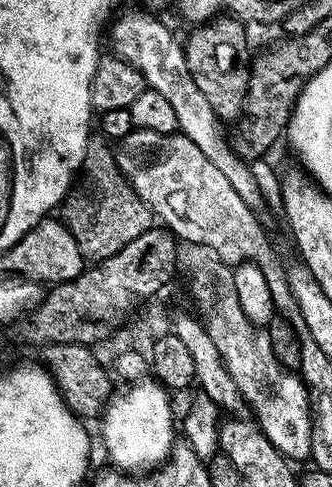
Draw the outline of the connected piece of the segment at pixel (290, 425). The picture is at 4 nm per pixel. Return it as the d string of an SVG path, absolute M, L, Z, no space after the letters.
M181 242L176 249L176 269L179 278L181 280L184 278L184 283L188 286L188 295L196 306L195 314L202 320L211 340L218 347L221 361L233 378L234 385L243 395L243 402L248 407L252 406L251 414L255 422L260 424L264 436L278 448L285 459L307 460L312 454L312 404L308 401L308 388L295 370L283 367L278 357L274 357L272 339L267 330L251 323L246 313L242 313L242 305L238 305L238 293L234 289L232 267L225 260L220 259L219 255L214 253L214 249L207 248L204 244Z

